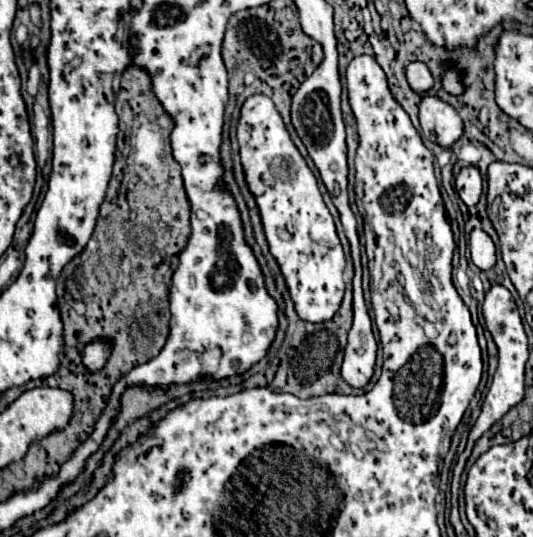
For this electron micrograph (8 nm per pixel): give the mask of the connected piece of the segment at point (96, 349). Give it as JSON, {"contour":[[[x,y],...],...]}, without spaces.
{"contour":[[[98,340],[98,342],[92,342],[92,344],[84,346],[82,360],[84,360],[86,368],[100,370],[106,364],[108,354],[110,354],[110,344],[106,340]]]}

